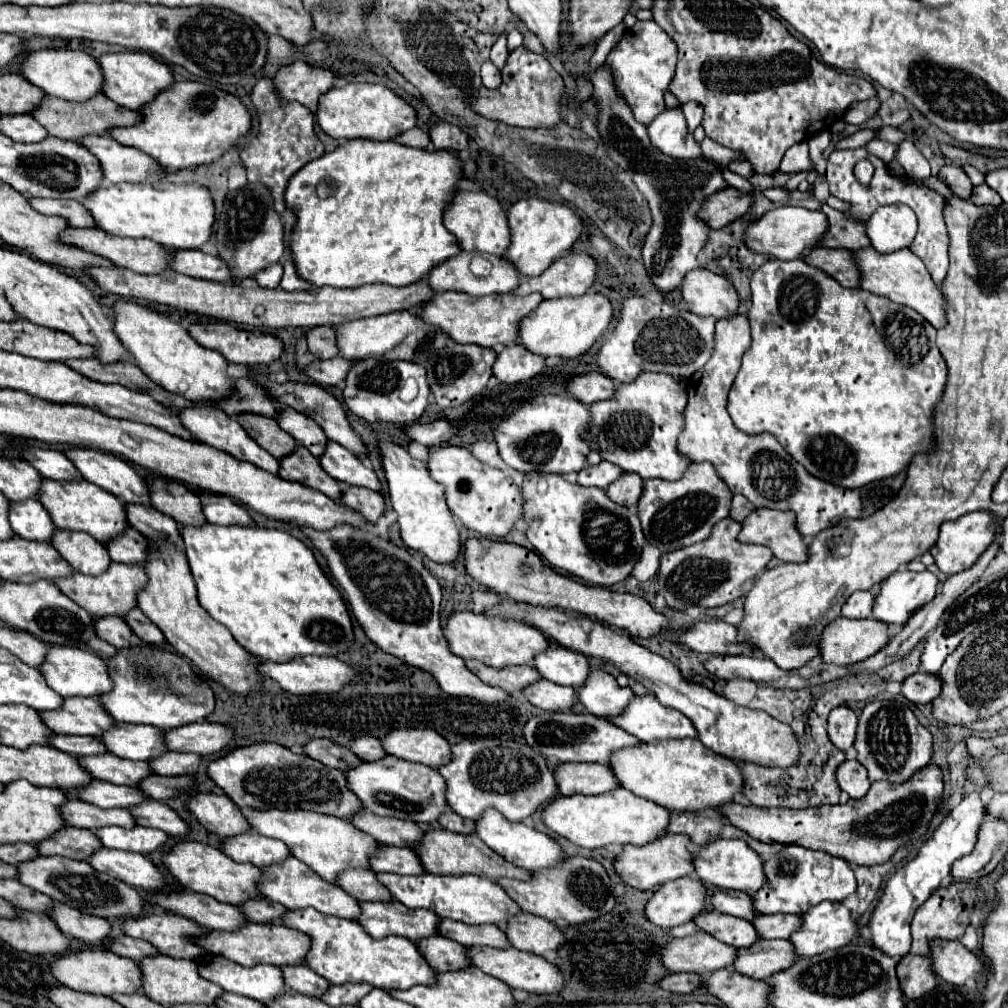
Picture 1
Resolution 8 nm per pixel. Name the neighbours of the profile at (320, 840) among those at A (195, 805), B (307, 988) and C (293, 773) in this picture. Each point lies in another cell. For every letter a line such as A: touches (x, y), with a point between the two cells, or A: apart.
A: touches (246, 821)
B: apart
C: touches (298, 809)

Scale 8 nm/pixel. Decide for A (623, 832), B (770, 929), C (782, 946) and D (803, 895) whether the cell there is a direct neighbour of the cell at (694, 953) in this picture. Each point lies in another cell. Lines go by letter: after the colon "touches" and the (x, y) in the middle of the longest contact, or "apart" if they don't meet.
A: apart
B: apart
C: touches (734, 958)
D: apart

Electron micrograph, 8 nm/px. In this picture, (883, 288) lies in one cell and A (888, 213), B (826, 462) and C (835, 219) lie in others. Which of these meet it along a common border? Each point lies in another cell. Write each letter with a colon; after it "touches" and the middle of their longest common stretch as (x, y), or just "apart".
A: touches (887, 253)
B: touches (900, 305)
C: touches (861, 247)

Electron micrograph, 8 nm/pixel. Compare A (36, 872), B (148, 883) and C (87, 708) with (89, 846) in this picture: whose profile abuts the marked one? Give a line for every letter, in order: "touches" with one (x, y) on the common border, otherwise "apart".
A: touches (62, 856)
B: touches (94, 851)
C: apart

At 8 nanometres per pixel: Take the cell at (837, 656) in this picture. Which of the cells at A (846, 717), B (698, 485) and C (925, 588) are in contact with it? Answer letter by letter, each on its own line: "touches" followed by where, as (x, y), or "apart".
A: apart
B: apart
C: touches (879, 621)

